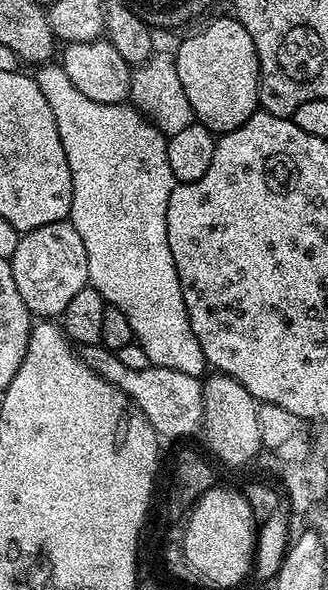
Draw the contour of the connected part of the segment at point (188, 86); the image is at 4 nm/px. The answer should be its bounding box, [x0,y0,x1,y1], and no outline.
[175,17,261,133]

